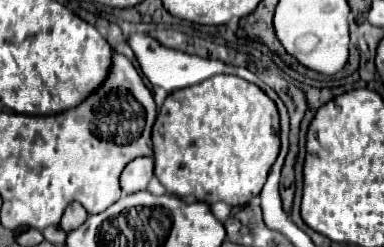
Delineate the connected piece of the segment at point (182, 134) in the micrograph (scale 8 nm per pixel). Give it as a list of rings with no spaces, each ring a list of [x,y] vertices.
[[[215,75],[199,85],[173,91],[161,105],[153,125],[155,175],[167,193],[175,193],[179,197],[195,195],[197,201],[207,205],[217,201],[231,207],[247,205],[261,193],[261,185],[265,185],[265,177],[279,154],[279,131],[277,105],[263,89],[233,75]]]

